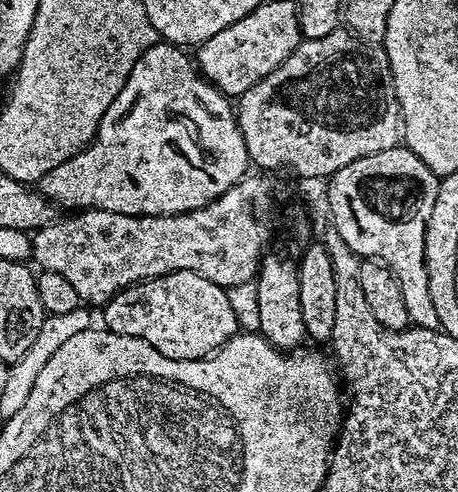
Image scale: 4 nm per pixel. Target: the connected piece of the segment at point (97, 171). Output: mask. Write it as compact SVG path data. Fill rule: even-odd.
M159 42L148 50L144 50L144 54L140 54L136 66L132 66L132 74L128 74L128 82L124 82L124 86L120 90L120 94L116 94L112 106L108 106L108 110L104 110L104 118L100 118L97 136L82 151L77 152L72 158L60 162L60 166L48 170L48 174L42 176L40 191L51 204L55 206L63 204L66 210L99 208L100 210L112 210L116 214L167 216L168 214L180 214L181 212L196 210L200 206L204 206L208 202L223 196L232 185L239 183L245 177L242 175L245 174L246 168L248 169L250 155L244 146L244 138L240 134L236 108L232 103L231 97L223 94L216 85L211 84L198 71L195 61L191 57L189 60L182 52L185 51L177 44Z

